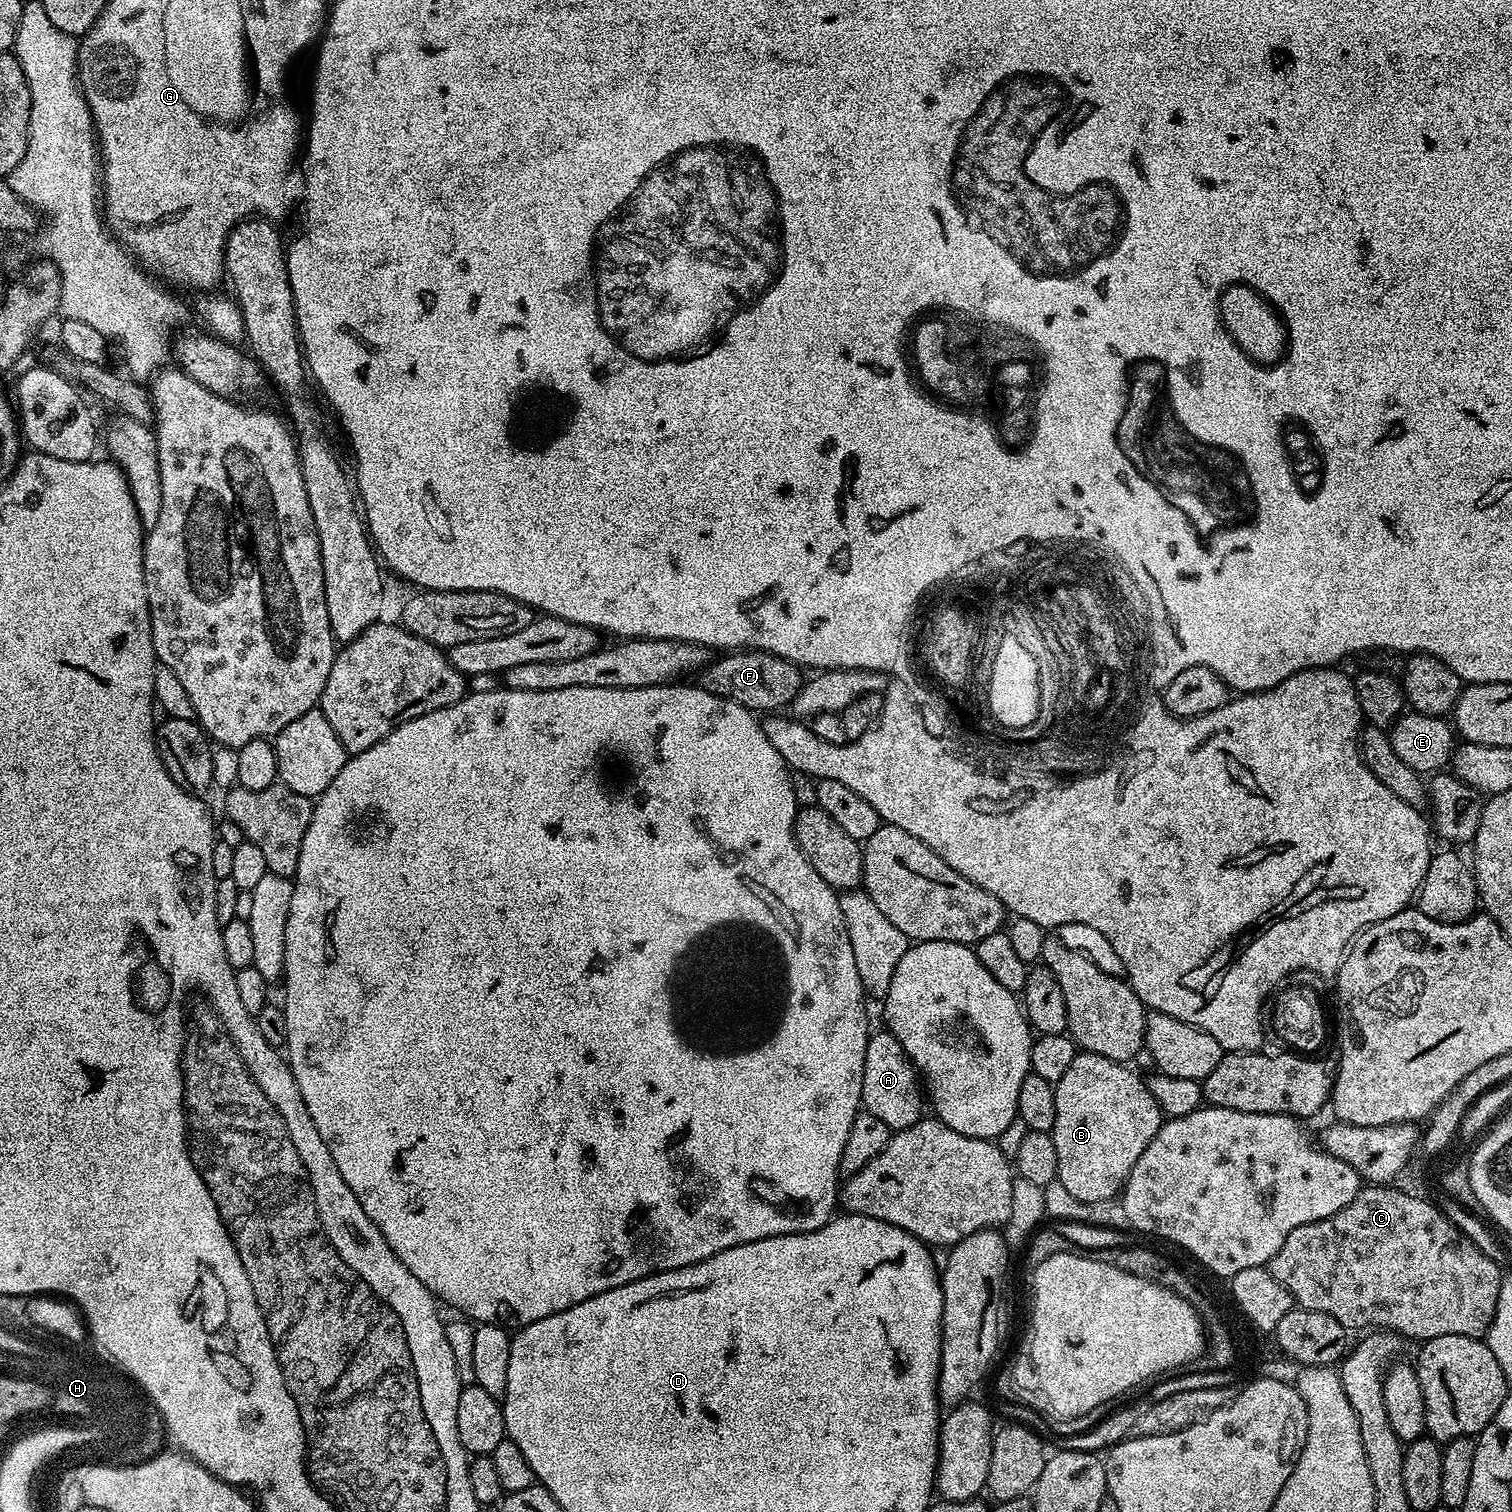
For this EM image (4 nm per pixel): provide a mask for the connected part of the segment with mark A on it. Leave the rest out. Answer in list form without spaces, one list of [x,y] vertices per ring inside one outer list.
[[[887,1030],[873,1031],[868,1037],[866,1066],[862,1074],[863,1111],[874,1114],[874,1118],[882,1118],[888,1128],[899,1130],[921,1120],[920,1107],[923,1104],[925,1107],[926,1100],[922,1095],[922,1084],[916,1067],[912,1065],[906,1050],[902,1050],[898,1038],[894,1038]]]

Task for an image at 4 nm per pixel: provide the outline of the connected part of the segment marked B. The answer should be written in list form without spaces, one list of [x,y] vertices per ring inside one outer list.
[[[1080,1050],[1066,1074],[1054,1082],[1054,1126],[1050,1135],[1058,1153],[1056,1179],[1079,1202],[1094,1204],[1119,1197],[1134,1162],[1160,1129],[1159,1102],[1146,1080],[1128,1068],[1127,1063]]]

